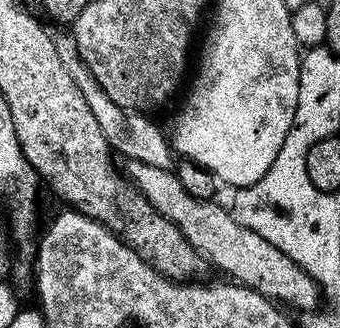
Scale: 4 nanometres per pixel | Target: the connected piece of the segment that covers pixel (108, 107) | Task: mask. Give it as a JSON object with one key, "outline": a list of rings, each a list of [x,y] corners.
{"outline":[[[70,33],[58,34],[53,36],[55,48],[59,53],[60,59],[63,61],[66,70],[77,88],[79,88],[83,98],[87,100],[90,110],[92,110],[105,140],[107,140],[109,147],[116,155],[123,155],[123,158],[128,160],[135,160],[145,162],[149,166],[157,166],[158,169],[168,168],[172,165],[173,149],[170,145],[168,135],[151,120],[146,113],[135,111],[129,107],[118,106],[103,90],[93,74],[89,71],[88,66],[82,59],[80,59],[80,52],[77,50],[76,40],[74,35]]]}

